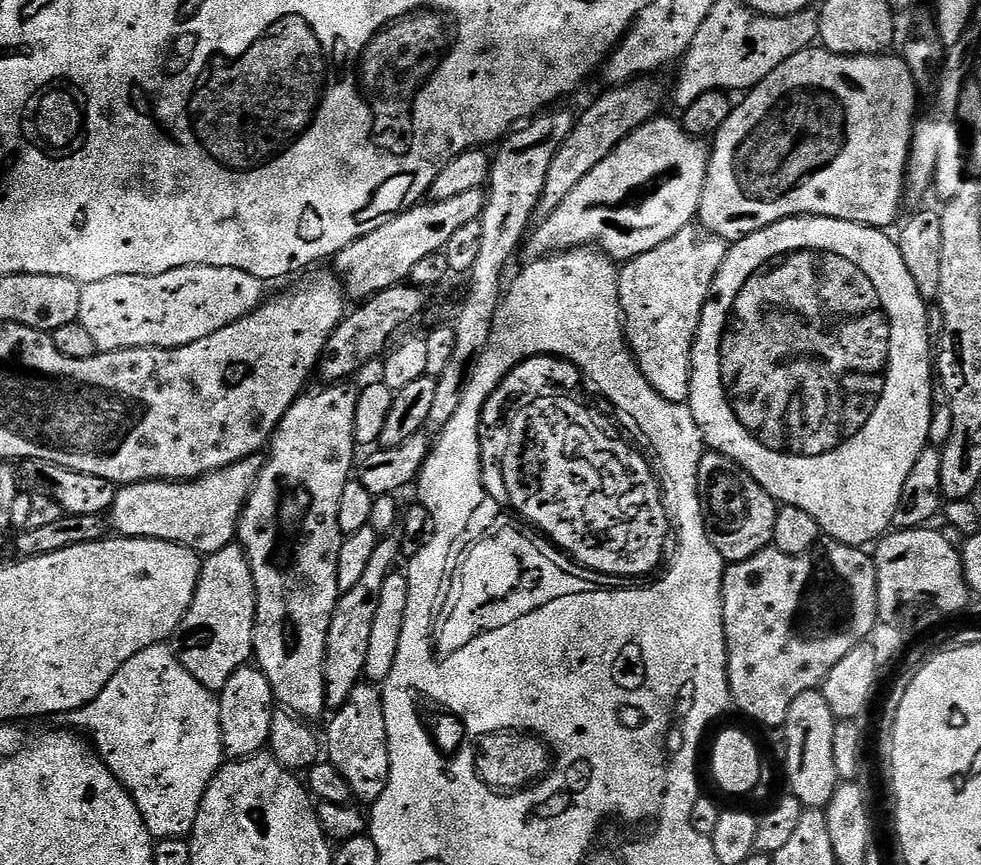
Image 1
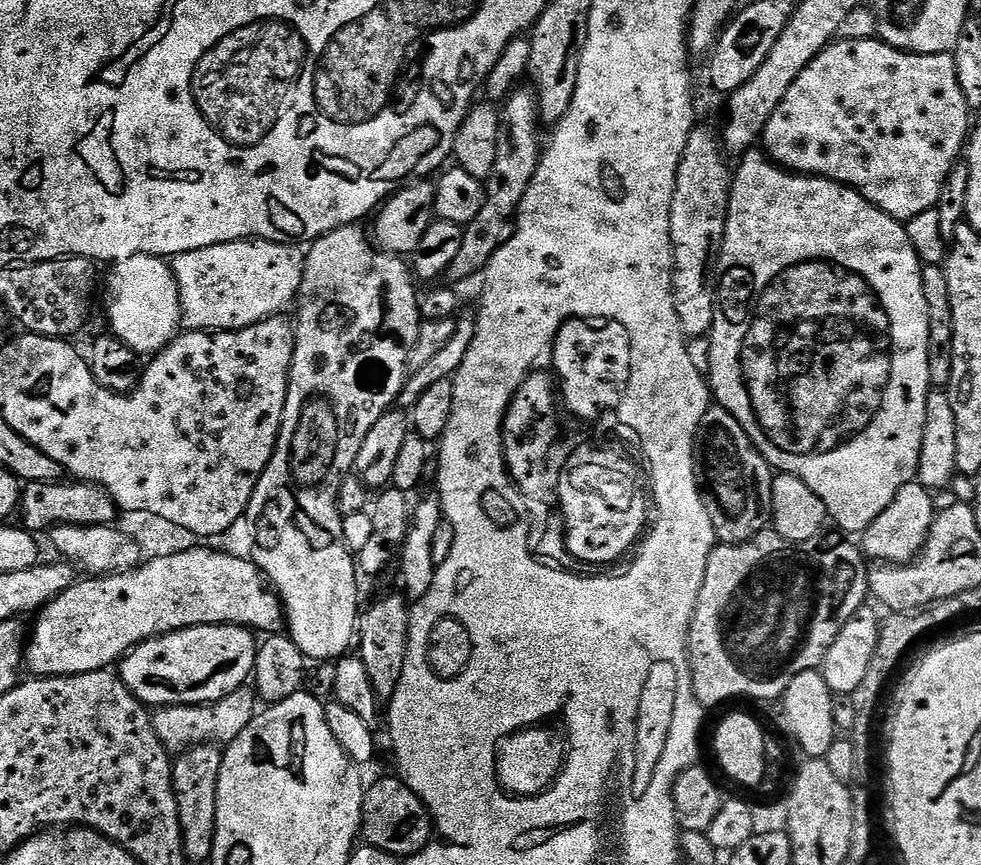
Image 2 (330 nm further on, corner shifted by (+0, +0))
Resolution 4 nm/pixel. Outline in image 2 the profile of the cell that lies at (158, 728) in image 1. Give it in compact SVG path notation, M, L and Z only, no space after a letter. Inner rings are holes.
M245 686L234 690L234 694L226 694L216 704L173 704L159 709L152 717L152 725L158 738L164 743L169 753L179 754L196 744L217 744L227 746L231 744L242 730L258 714L258 697L255 687Z

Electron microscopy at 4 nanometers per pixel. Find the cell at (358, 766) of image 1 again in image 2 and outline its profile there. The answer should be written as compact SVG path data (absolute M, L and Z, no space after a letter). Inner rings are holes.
M403 595L400 596L384 596L377 604L369 608L367 605L358 620L358 655L366 666L366 674L370 674L376 697L382 702L391 700L402 678L402 666L406 662L408 627L412 613L409 601Z

